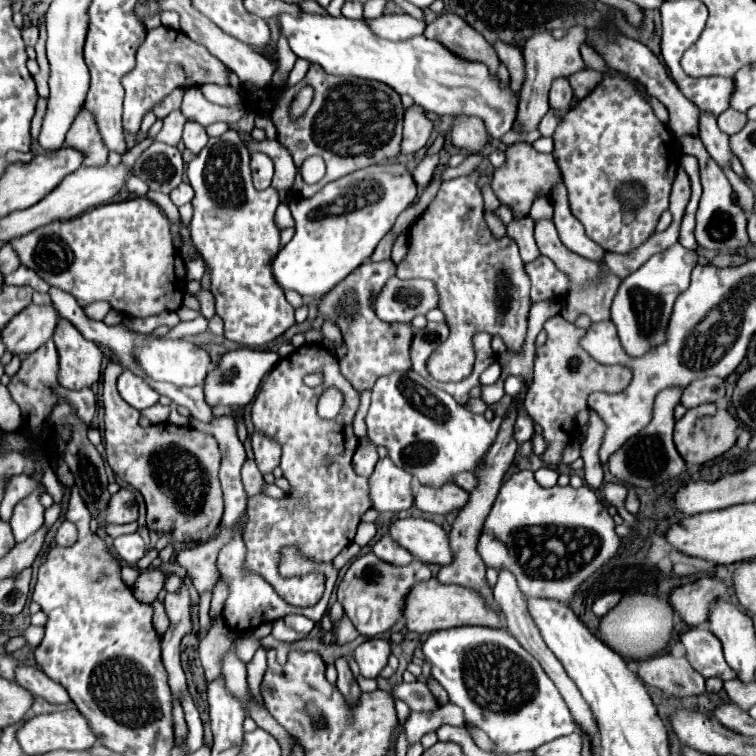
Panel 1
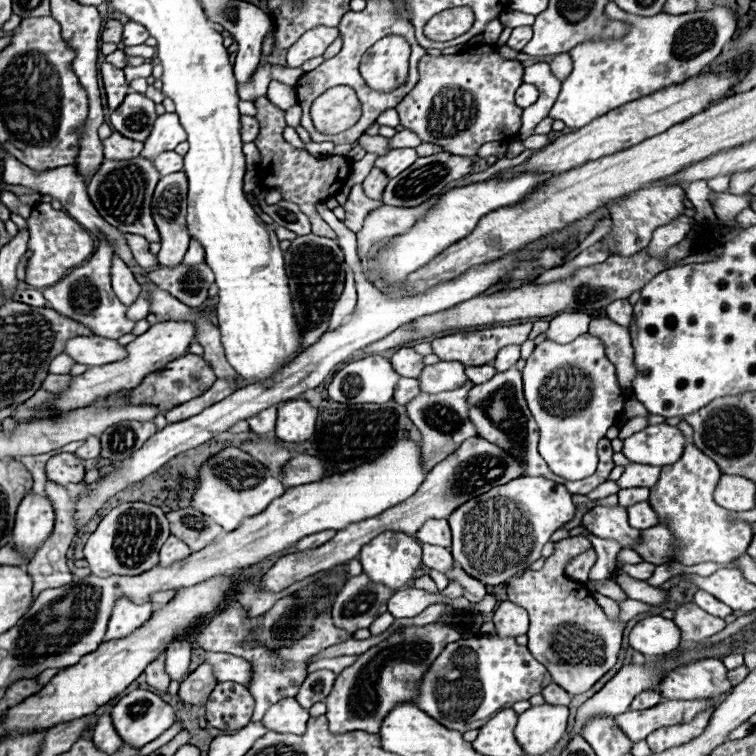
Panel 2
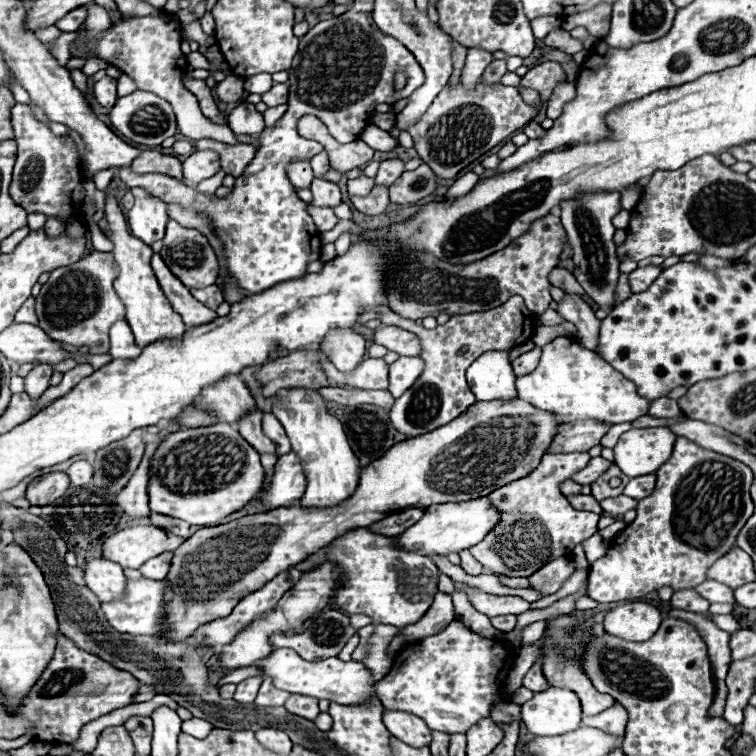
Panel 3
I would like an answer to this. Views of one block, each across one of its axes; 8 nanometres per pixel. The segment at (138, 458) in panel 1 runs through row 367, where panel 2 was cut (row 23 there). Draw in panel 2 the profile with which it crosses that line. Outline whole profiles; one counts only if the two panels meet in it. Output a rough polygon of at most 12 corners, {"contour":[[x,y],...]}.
{"contour":[[108,20],[102,42],[122,42],[122,22]]}

